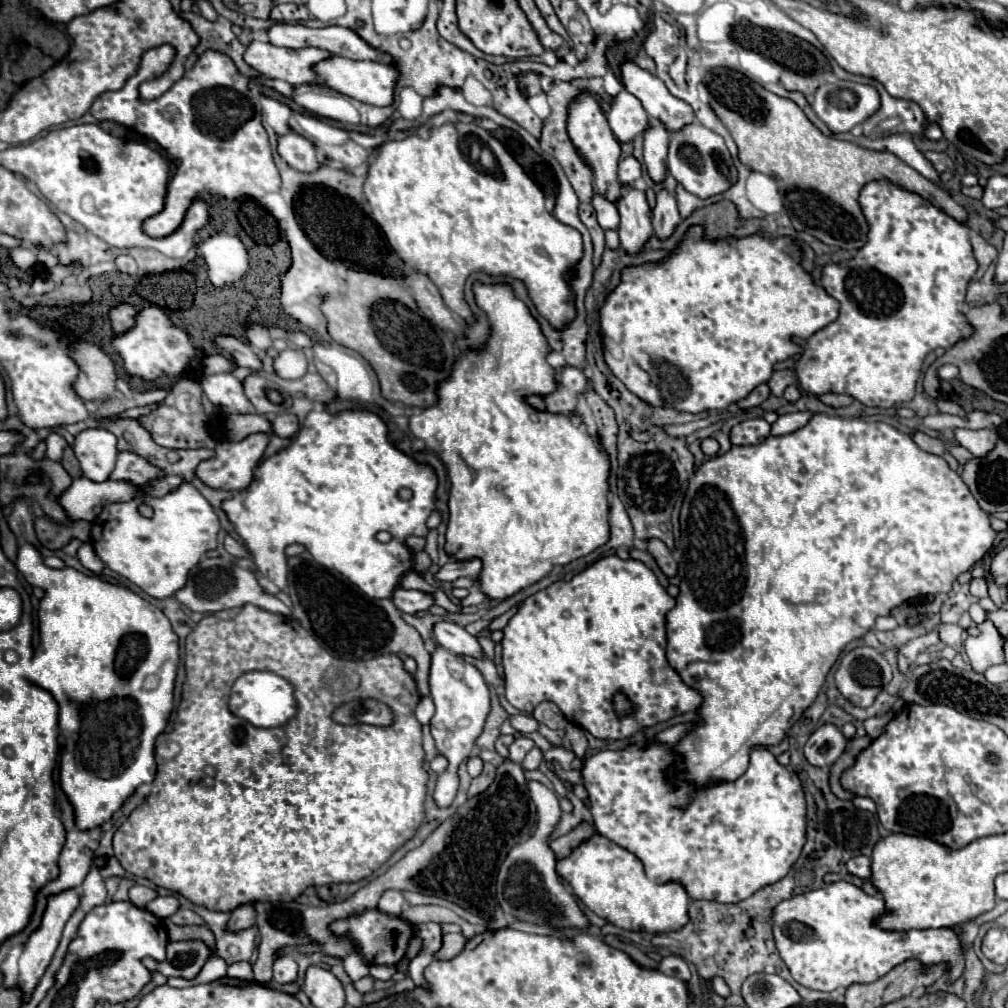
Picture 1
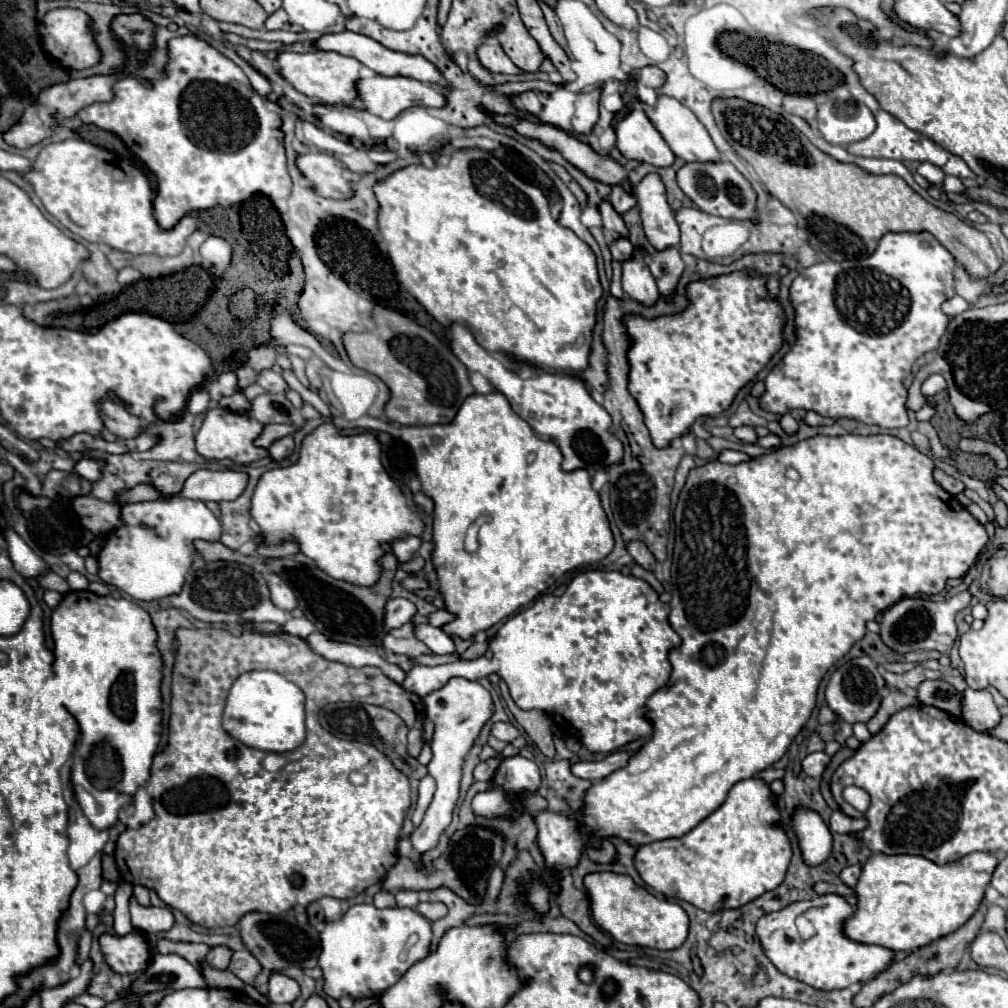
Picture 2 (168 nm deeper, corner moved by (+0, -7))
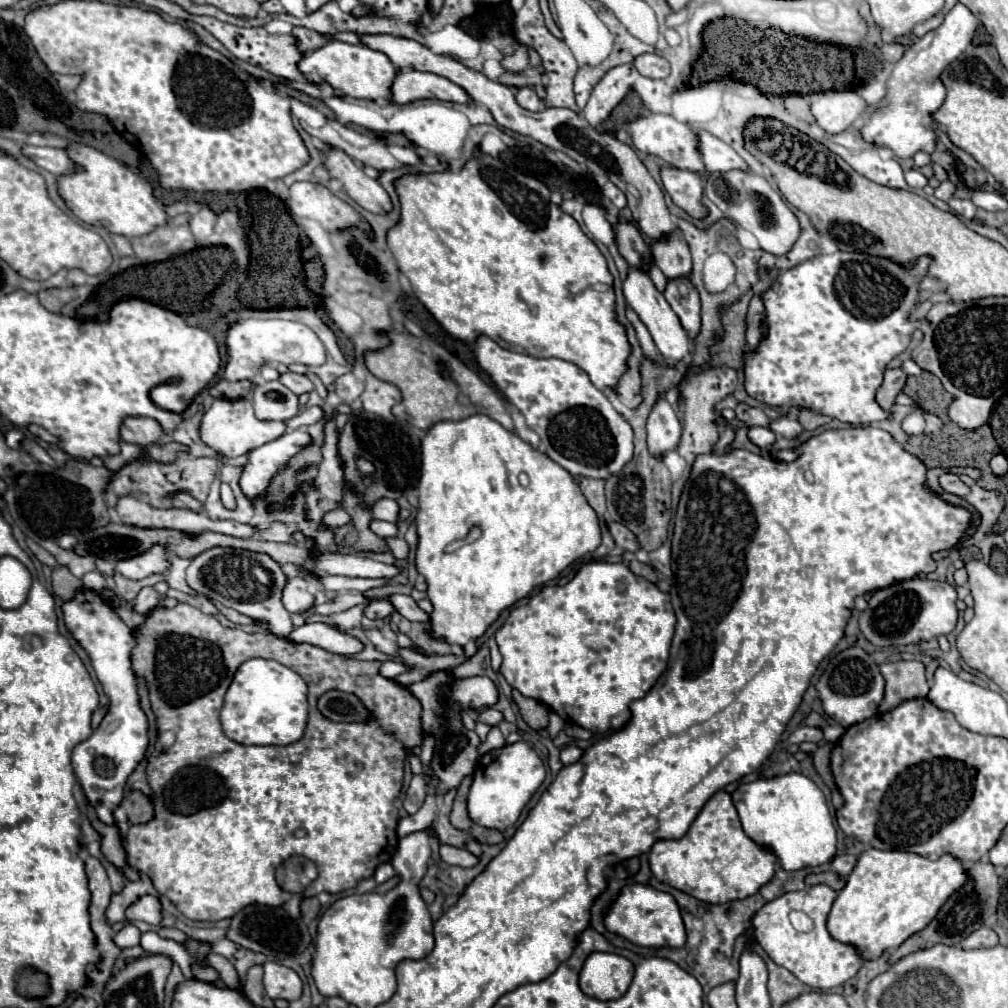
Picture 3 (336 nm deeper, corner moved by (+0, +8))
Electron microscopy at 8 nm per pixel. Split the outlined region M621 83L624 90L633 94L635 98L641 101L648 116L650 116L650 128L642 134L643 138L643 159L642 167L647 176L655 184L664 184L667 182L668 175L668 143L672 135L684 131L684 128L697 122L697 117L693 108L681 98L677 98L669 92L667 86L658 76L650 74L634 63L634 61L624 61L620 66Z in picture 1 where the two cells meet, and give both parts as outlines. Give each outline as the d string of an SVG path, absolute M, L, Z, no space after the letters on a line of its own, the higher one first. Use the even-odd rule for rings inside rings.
M624 61L620 69L624 90L639 99L650 119L661 123L670 136L697 122L693 108L671 94L658 76L639 68L634 61Z
M650 119L650 128L642 134L643 159L642 167L655 184L667 182L669 132L657 120Z

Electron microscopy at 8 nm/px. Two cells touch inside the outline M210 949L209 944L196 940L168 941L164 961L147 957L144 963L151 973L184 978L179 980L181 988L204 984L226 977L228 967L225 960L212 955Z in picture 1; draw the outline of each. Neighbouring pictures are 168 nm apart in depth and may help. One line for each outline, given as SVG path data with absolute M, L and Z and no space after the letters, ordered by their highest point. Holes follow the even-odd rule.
M196 940L168 941L164 961L147 957L144 963L151 973L163 974L166 978L176 976L193 980L212 955L210 949L209 944Z
M211 955L196 978L193 980L179 980L179 986L185 988L191 985L219 980L220 978L226 977L227 967L228 965L223 958L219 958L217 955Z

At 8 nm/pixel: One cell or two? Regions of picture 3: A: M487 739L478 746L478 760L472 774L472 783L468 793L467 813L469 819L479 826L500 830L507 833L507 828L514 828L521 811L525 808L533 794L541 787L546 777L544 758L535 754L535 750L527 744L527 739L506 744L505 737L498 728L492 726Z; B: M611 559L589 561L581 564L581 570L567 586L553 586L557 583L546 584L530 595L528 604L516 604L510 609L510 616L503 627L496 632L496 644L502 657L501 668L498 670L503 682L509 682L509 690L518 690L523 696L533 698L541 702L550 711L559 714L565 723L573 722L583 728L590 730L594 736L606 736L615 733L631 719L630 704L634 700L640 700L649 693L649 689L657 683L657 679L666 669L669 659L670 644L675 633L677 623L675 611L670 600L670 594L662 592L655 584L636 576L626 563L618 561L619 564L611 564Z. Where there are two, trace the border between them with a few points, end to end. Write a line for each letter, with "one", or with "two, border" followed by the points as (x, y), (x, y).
A: two, border (506, 745), (486, 751), (479, 756)
B: one

